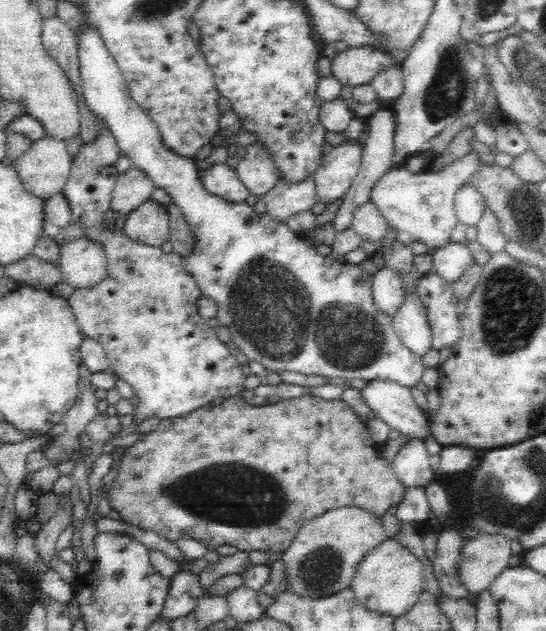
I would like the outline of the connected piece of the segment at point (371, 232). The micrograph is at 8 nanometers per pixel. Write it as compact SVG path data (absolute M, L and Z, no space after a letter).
M365 202L354 209L352 228L363 241L380 242L389 227L374 203Z

